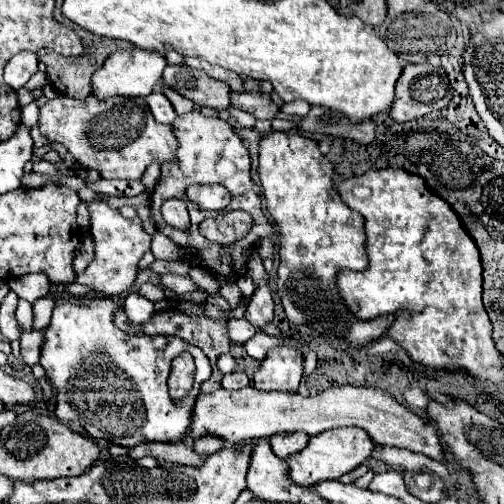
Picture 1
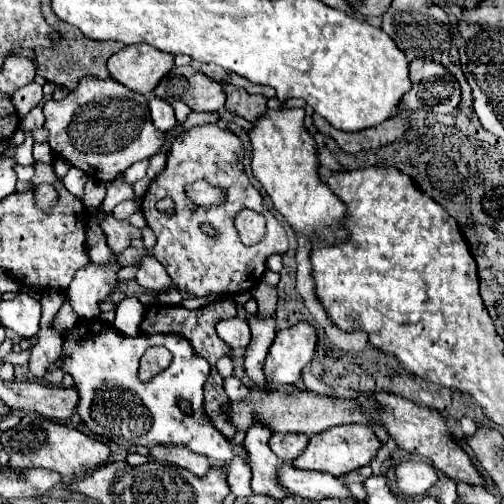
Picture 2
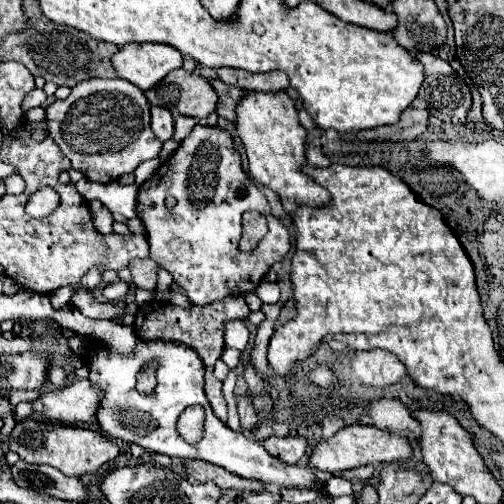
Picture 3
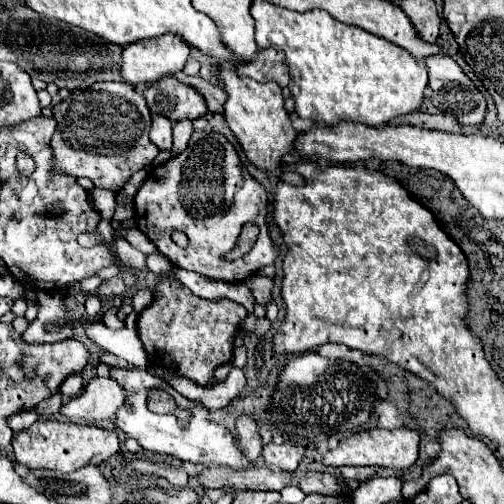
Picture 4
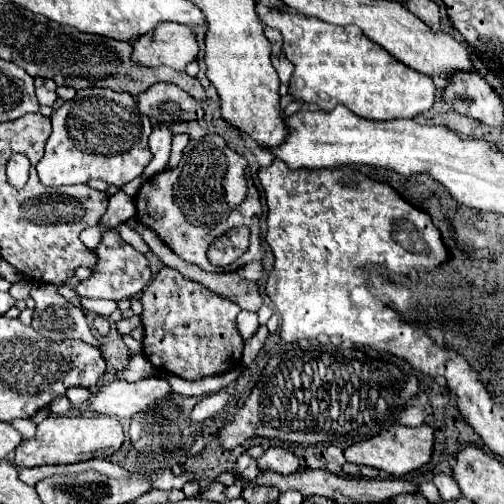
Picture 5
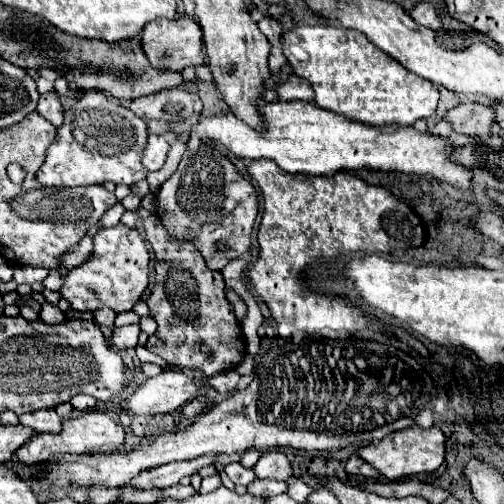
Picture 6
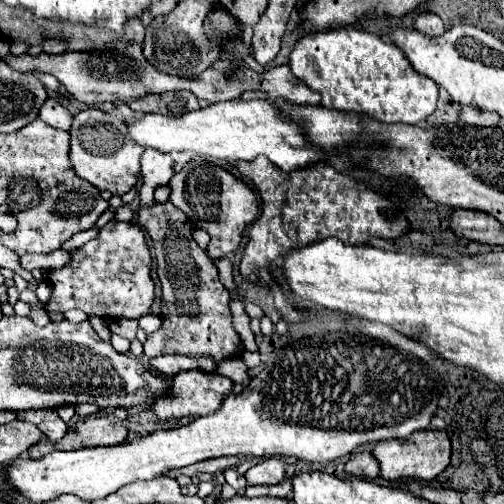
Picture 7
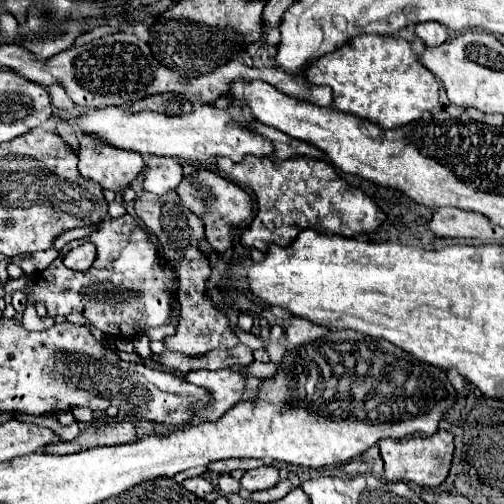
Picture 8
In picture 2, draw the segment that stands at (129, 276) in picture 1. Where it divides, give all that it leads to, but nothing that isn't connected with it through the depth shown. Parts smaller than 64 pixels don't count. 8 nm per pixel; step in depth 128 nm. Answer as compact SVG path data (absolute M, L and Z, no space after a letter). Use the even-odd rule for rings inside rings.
M107 216L102 221L102 230L114 254L120 254L126 246L130 246L130 236L140 236L138 228L132 228L126 220L117 220L113 216ZM112 260L106 266L96 266L96 264L86 264L80 272L76 272L70 288L66 290L68 302L72 304L74 312L82 320L96 320L100 318L100 308L98 302L108 298L108 294L116 288L116 270L118 262Z

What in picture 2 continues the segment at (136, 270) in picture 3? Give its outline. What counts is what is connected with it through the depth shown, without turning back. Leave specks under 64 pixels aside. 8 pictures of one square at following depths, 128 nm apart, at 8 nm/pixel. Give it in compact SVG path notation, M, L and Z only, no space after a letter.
M146 256L140 260L138 272L136 272L136 282L146 288L148 292L162 292L166 288L172 288L172 280L166 274L164 266L154 258L154 256Z

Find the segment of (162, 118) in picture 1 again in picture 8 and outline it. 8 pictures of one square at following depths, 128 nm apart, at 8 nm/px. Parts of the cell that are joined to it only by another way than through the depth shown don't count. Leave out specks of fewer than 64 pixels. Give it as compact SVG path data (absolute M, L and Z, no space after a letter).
M152 156L146 164L146 180L144 190L152 194L166 194L168 190L174 190L184 180L182 164L172 158L158 158Z

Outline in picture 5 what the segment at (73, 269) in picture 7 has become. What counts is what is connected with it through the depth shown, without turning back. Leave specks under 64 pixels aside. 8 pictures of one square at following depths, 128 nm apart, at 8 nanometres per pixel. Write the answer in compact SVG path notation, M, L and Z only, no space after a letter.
M106 230L98 244L98 262L92 266L92 276L80 282L74 290L82 298L106 298L106 300L126 300L140 294L150 280L150 264L142 252L132 248L120 238L116 230Z

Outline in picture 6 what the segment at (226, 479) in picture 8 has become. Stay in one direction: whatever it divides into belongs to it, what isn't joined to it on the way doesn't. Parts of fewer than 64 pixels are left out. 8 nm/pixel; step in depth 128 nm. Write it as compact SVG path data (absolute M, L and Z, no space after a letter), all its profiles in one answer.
M232 462L224 468L224 472L228 474L228 478L234 482L234 484L242 484L242 486L248 486L256 476L250 468L244 468L240 462Z

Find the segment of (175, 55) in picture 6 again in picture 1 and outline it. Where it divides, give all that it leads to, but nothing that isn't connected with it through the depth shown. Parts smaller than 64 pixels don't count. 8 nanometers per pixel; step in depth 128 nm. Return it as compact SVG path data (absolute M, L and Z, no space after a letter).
M130 48L130 50L116 50L110 54L100 70L94 72L92 76L92 92L100 98L108 96L148 96L154 86L162 80L162 72L166 68L166 58L160 52L152 50L140 50L140 48Z

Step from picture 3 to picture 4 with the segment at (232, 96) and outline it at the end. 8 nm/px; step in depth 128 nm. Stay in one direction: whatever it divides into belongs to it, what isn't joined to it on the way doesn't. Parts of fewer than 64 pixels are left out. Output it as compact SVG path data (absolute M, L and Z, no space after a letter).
M176 72L172 76L178 78L182 84L188 84L188 86L196 88L196 92L202 92L208 110L222 112L222 106L224 106L224 100L226 100L226 92L218 84L210 84L210 82L206 82L200 76L186 76L184 72Z

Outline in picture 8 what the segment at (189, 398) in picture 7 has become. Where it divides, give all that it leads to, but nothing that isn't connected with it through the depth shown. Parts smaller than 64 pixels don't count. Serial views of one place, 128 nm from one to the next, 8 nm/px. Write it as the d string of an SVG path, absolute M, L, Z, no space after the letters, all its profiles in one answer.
M230 368L222 370L192 370L186 374L186 380L192 384L204 386L212 392L212 406L200 410L200 420L218 420L228 408L236 406L242 400L246 390L246 378Z

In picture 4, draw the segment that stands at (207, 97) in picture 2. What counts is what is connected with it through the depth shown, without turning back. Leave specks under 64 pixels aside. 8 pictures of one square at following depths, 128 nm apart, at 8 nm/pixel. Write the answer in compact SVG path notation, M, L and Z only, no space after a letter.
M164 76L164 78L160 78L158 82L150 84L150 86L144 90L144 98L146 98L146 104L148 104L148 108L150 108L152 114L168 116L172 122L178 122L178 120L184 120L184 118L196 120L196 118L200 118L200 116L204 116L204 114L208 112L204 98L202 98L194 88L180 84L180 82L178 82L176 78L172 78L172 76Z

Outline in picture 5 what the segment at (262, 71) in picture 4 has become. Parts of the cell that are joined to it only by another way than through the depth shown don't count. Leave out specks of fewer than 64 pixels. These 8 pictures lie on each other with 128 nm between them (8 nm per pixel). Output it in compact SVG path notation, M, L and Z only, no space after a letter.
M264 28L264 34L266 38L272 42L272 66L276 68L278 76L280 76L280 82L288 82L290 76L292 76L292 70L294 66L290 64L290 60L284 56L284 50L282 50L282 36L280 32L276 32L274 28Z

